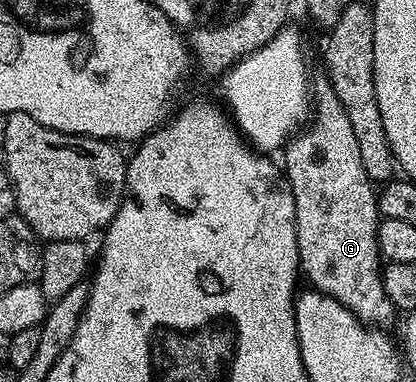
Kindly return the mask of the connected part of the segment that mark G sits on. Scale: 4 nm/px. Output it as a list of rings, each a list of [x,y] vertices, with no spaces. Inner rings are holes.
[[[321,72],[314,73],[311,90],[315,95],[311,121],[283,147],[283,173],[289,179],[289,187],[295,196],[295,232],[297,251],[301,257],[301,274],[309,277],[308,285],[312,289],[339,300],[339,304],[356,314],[360,322],[381,328],[386,325],[384,322],[392,320],[395,307],[381,279],[383,259],[381,249],[377,247],[378,191],[363,168],[363,160],[359,160],[359,143],[355,141],[351,120],[347,120],[347,112],[343,112],[343,104],[339,104],[328,77]]]

